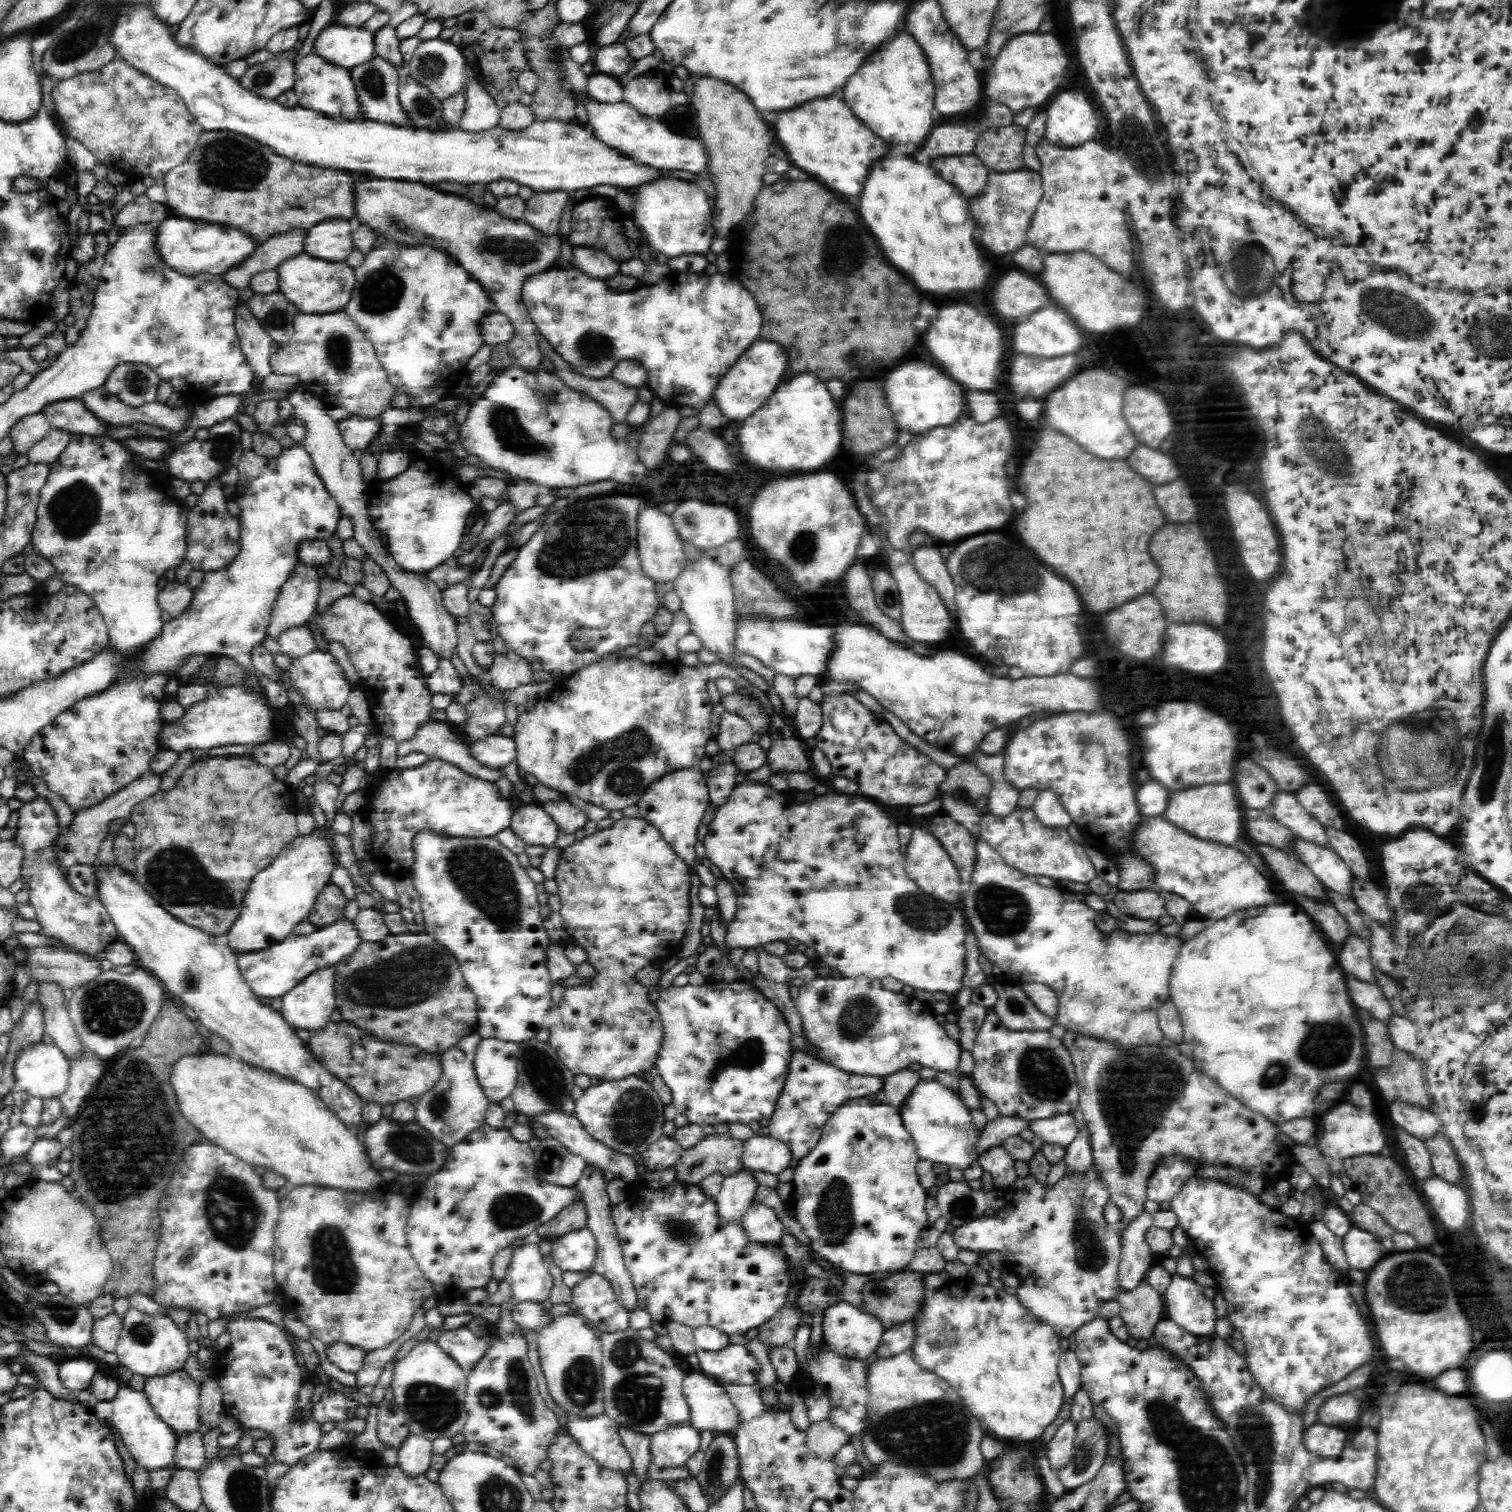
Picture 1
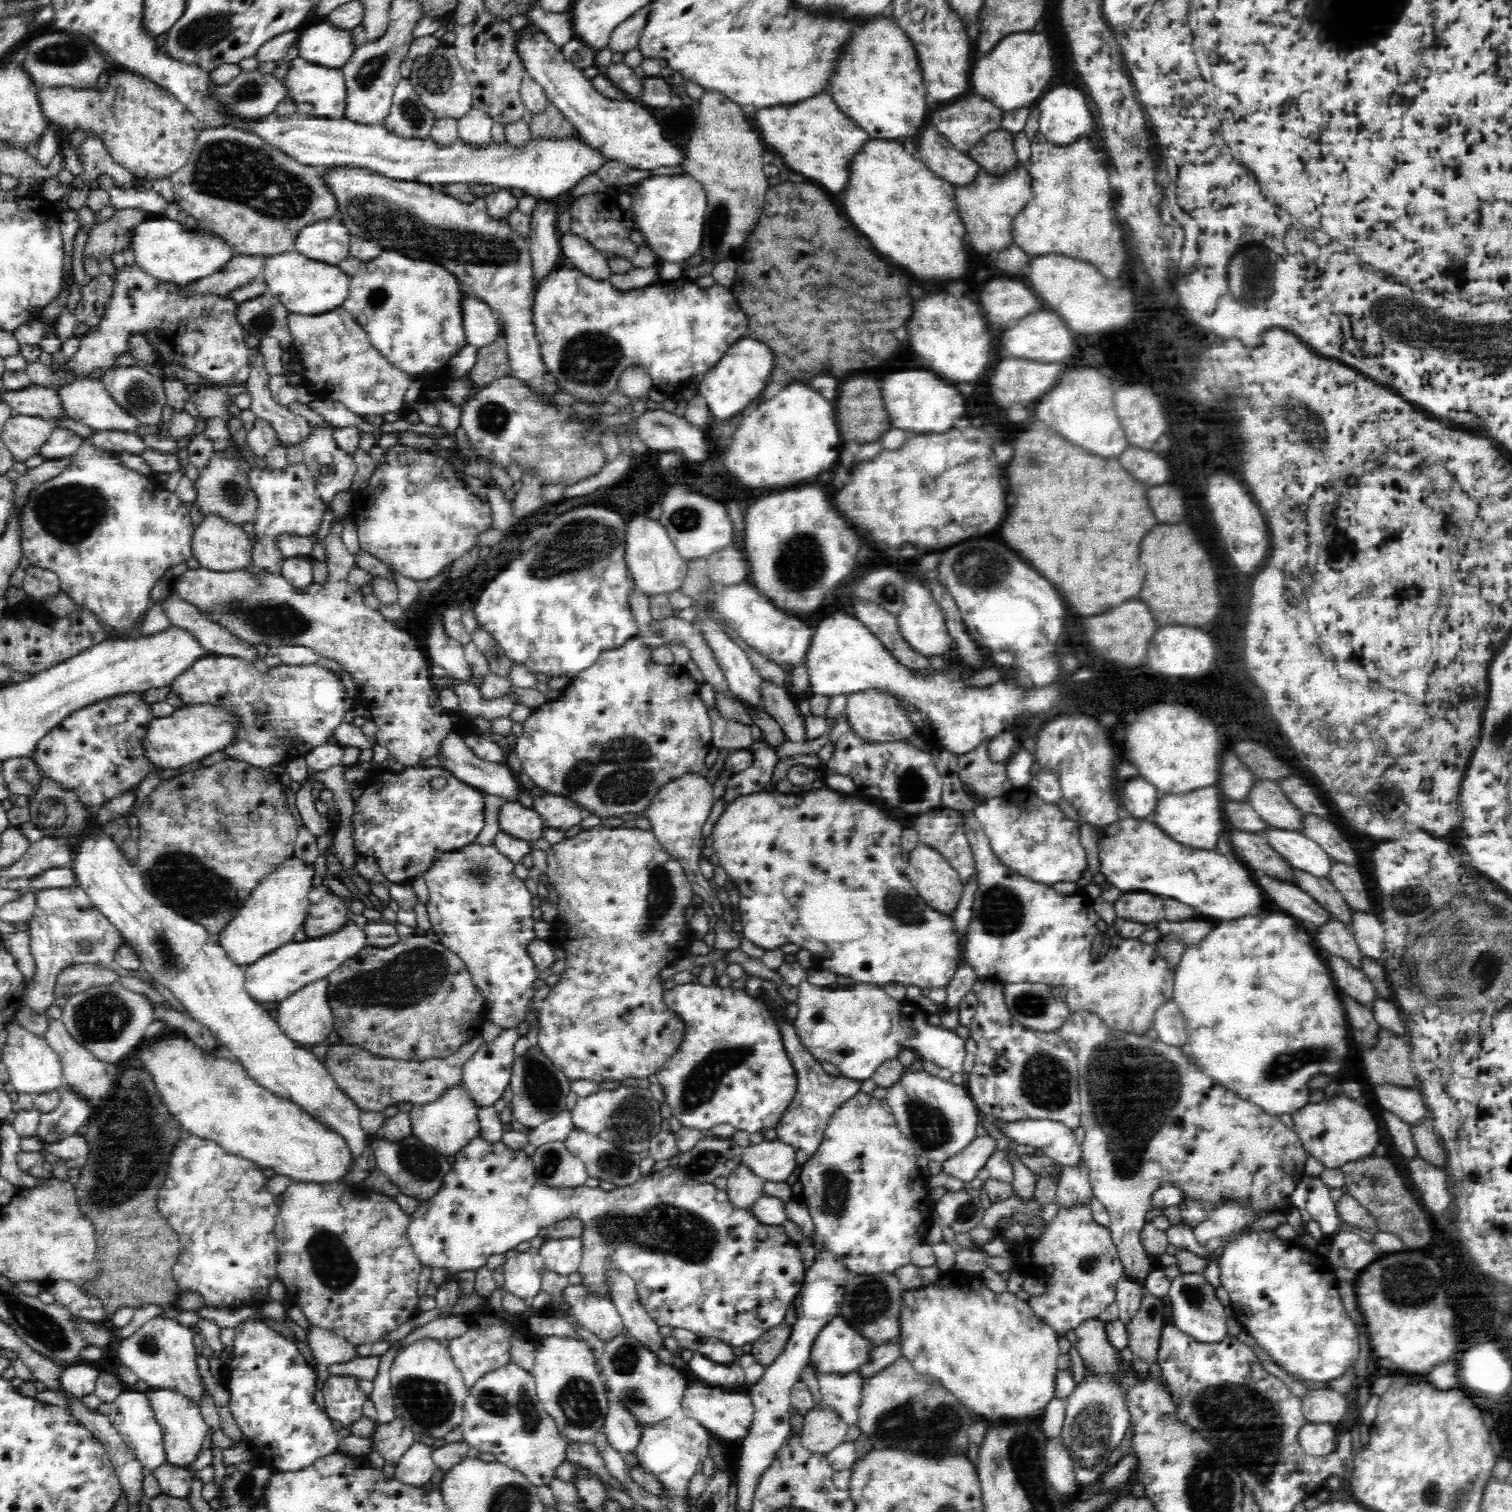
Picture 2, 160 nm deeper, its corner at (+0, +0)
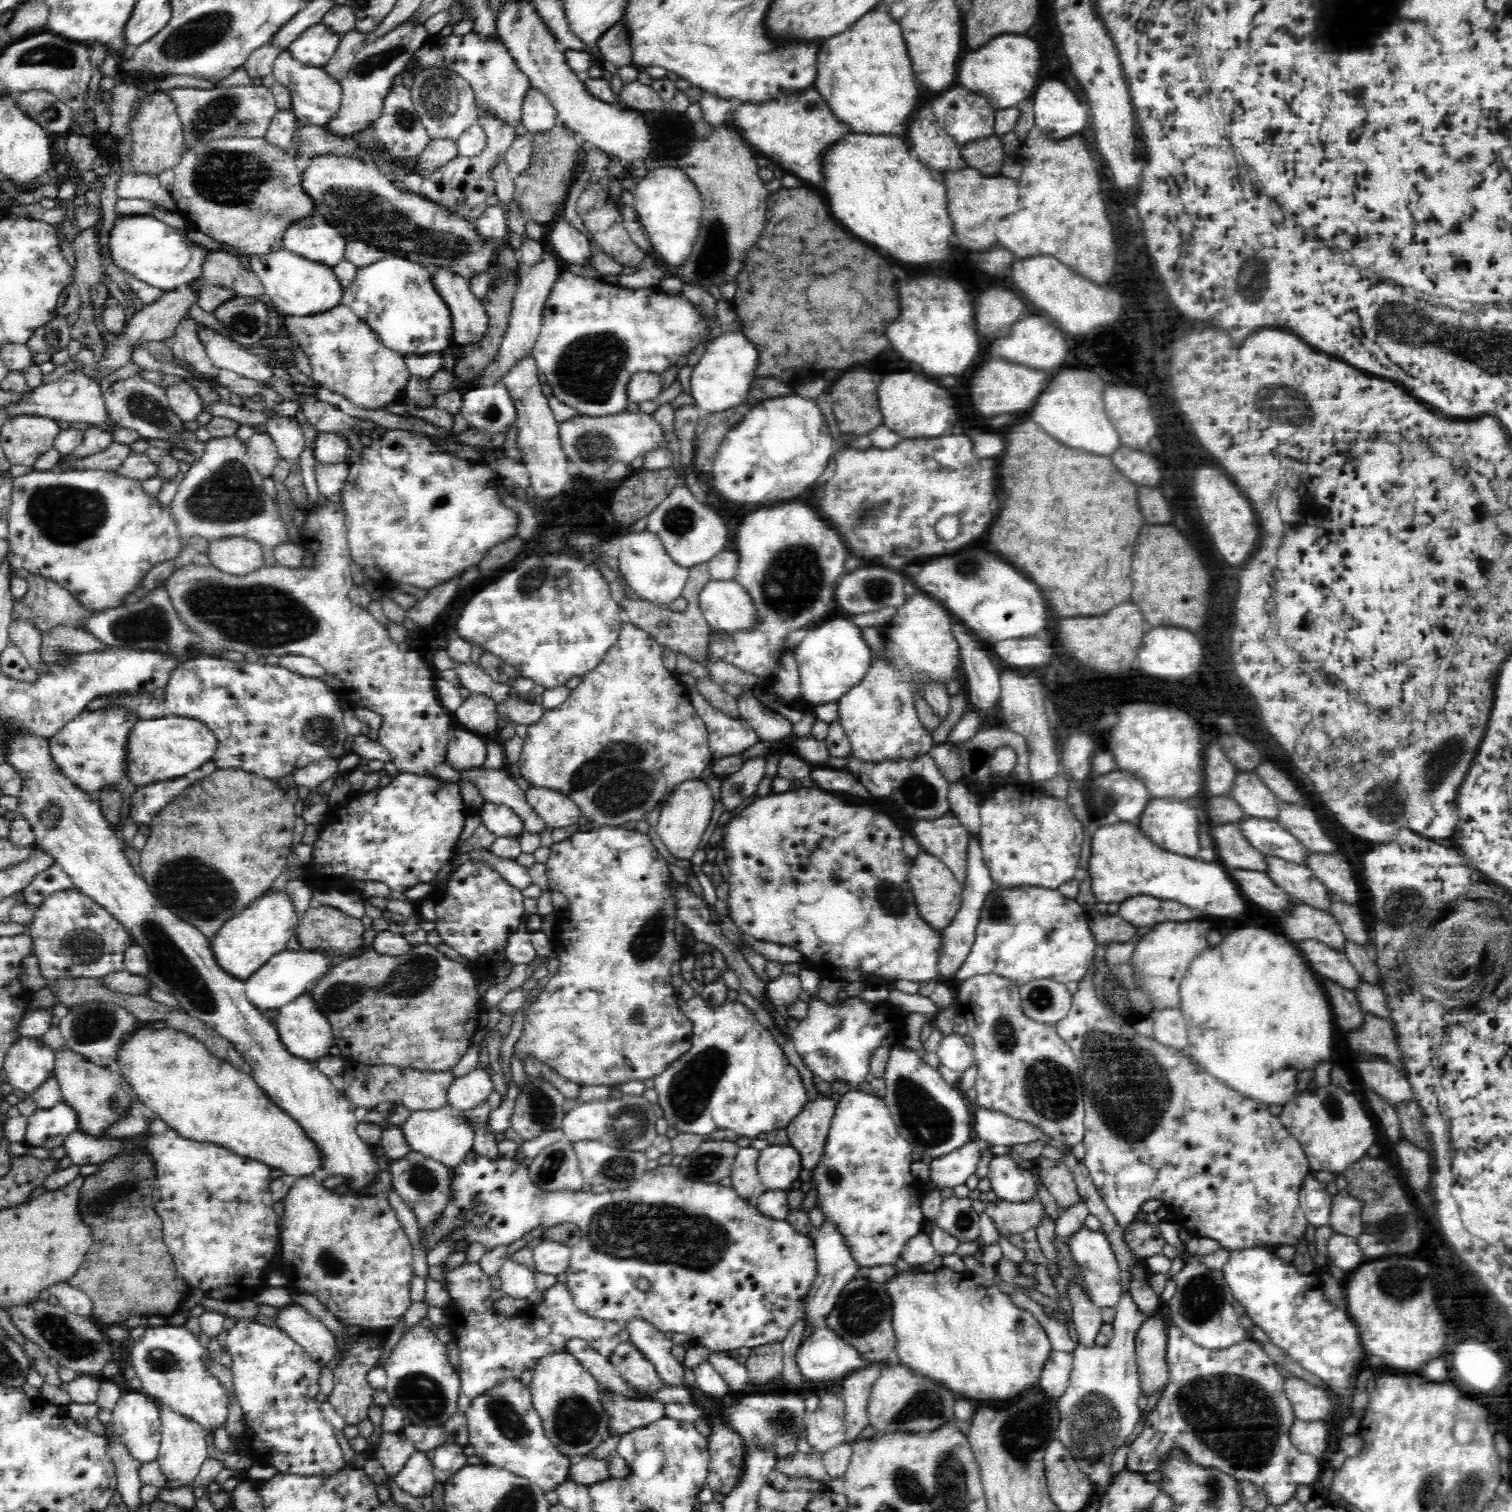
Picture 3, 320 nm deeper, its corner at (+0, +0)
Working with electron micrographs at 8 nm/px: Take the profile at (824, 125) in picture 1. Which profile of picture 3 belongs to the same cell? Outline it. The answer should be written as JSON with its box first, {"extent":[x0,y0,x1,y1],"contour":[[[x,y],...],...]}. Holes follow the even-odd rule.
{"extent":[729,90,850,184],"contour":[[[808,90],[808,94],[796,96],[776,96],[776,102],[764,102],[764,106],[754,102],[739,102],[737,108],[730,113],[729,120],[740,130],[744,141],[752,145],[757,156],[768,160],[774,158],[774,162],[788,174],[792,172],[810,184],[825,180],[820,171],[824,148],[850,132],[848,125],[834,117],[816,90]]]}

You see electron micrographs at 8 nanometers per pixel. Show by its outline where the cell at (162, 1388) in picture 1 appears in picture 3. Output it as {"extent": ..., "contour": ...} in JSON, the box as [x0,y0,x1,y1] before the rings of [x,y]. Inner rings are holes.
{"extent":[156,1405,208,1490],"contour":[[[159,1405],[159,1410],[163,1433],[156,1462],[166,1478],[166,1486],[162,1489],[176,1490],[181,1486],[192,1485],[194,1479],[198,1477],[202,1464],[208,1460],[208,1445],[204,1440],[206,1431],[192,1419],[172,1411],[168,1406]]]}

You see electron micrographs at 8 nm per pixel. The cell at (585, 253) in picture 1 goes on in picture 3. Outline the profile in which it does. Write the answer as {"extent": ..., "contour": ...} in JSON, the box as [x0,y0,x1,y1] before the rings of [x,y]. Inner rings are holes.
{"extent":[549,217,591,266],"contour":[[[565,217],[554,220],[549,242],[563,264],[585,266],[586,260],[590,258],[591,246],[588,238],[570,225]]]}

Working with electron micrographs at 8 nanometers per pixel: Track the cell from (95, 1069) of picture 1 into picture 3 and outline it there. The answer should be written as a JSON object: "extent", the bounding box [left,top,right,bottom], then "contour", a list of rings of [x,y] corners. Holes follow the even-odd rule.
{"extent":[24,1102,78,1150],"contour":[[[64,1102],[48,1109],[36,1109],[27,1118],[24,1144],[52,1150],[63,1144],[65,1138],[78,1129],[78,1115]]]}

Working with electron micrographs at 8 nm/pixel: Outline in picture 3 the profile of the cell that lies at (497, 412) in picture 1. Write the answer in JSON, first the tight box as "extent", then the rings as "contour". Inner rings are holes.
{"extent":[460,381,517,434],"contour":[[[503,381],[474,386],[463,393],[461,402],[460,413],[468,426],[490,434],[506,432],[516,420],[517,408]]]}

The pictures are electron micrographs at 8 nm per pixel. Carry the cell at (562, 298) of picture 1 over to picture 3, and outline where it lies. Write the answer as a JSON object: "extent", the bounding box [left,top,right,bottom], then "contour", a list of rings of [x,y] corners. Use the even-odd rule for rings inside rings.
{"extent":[530,272,708,417],"contour":[[[564,272],[553,284],[545,302],[541,325],[542,330],[530,354],[539,374],[544,375],[552,396],[576,409],[578,415],[589,417],[620,415],[631,410],[628,384],[634,374],[664,372],[708,334],[706,322],[684,296],[672,298],[662,289],[650,287],[616,288],[616,285],[604,284],[602,279],[584,278],[571,272]]]}

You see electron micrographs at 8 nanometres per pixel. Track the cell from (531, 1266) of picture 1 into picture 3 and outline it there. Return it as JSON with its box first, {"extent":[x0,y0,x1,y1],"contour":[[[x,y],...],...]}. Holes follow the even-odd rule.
{"extent":[498,1259,535,1299],"contour":[[[512,1259],[506,1260],[500,1267],[498,1276],[502,1292],[506,1292],[510,1298],[527,1299],[535,1289],[535,1272]]]}

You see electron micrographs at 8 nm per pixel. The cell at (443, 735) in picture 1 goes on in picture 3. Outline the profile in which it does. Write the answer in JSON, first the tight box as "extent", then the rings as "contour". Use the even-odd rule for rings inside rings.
{"extent":[460,768,548,834],"contour":[[[474,768],[460,773],[461,778],[473,780],[481,795],[488,802],[503,804],[510,807],[520,820],[522,832],[539,834],[548,827],[539,814],[526,802],[524,791],[508,777],[505,768],[480,769]]]}

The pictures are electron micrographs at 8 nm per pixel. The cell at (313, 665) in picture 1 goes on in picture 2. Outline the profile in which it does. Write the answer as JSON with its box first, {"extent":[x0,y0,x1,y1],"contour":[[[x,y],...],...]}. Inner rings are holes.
{"extent":[170,654,355,770],"contour":[[[208,654],[188,666],[182,674],[178,674],[174,682],[171,682],[170,690],[181,700],[180,707],[200,703],[222,705],[222,709],[230,713],[235,722],[235,737],[222,753],[226,758],[244,761],[264,770],[271,770],[273,766],[288,763],[297,757],[304,758],[314,748],[324,746],[328,743],[328,738],[335,736],[335,730],[343,723],[346,712],[355,708],[346,695],[340,677],[314,663],[308,666],[288,666],[280,663],[262,673],[249,660]]]}

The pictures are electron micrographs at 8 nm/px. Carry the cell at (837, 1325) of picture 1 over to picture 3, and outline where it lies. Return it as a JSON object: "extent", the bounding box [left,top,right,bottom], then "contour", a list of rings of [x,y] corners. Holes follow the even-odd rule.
{"extent":[795,1325,865,1384],"contour":[[[825,1325],[814,1327],[813,1332],[802,1340],[797,1349],[795,1360],[804,1380],[819,1381],[825,1384],[840,1382],[844,1377],[865,1366],[859,1352]]]}

